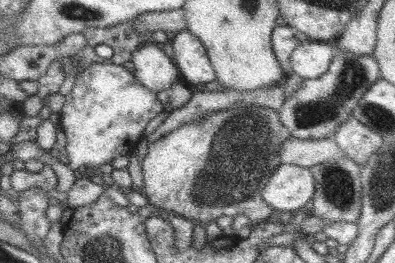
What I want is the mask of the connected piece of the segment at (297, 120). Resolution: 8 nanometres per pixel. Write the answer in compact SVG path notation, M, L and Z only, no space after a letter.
M332 42L333 56L326 68L326 72L322 75L312 78L301 78L302 82L298 88L287 97L280 105L277 115L279 123L289 132L293 139L305 141L326 140L332 137L336 129L344 124L345 119L348 119L352 112L352 107L358 103L358 99L379 78L379 69L373 56L348 56L348 53L342 52L336 47L336 42Z

